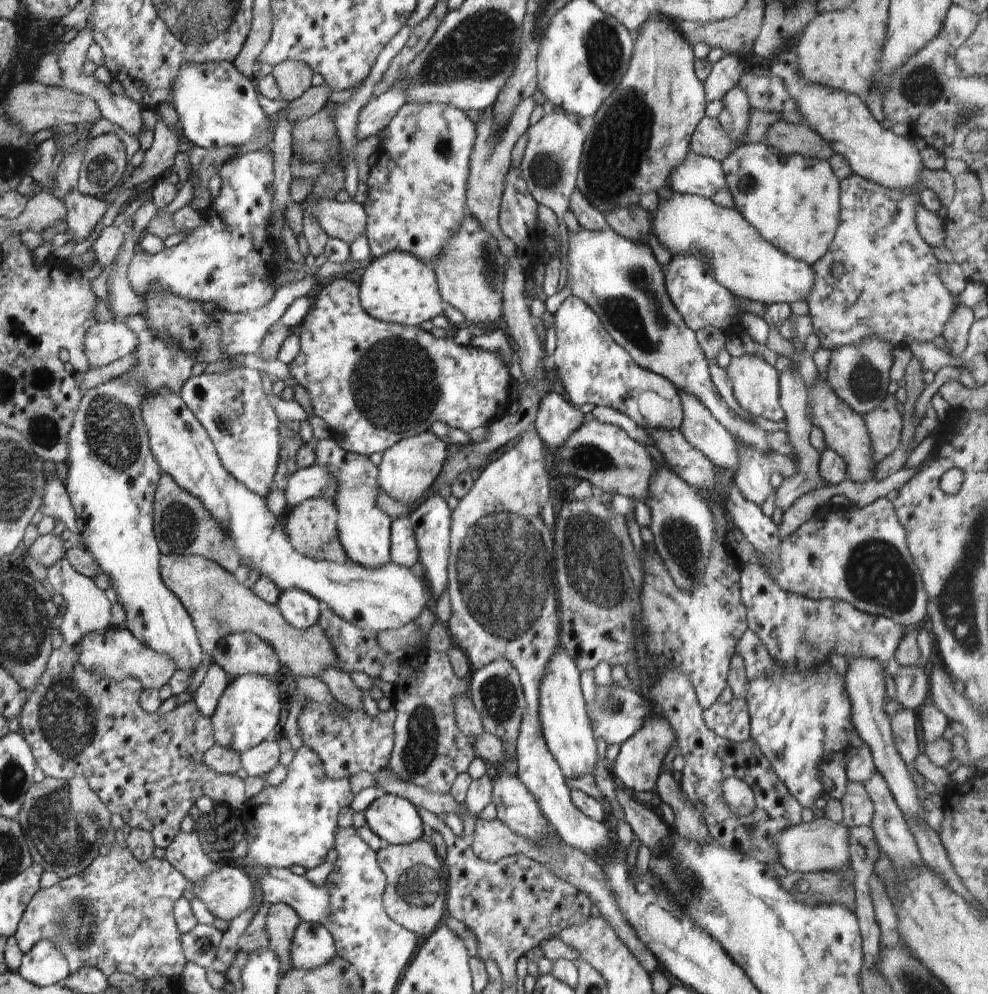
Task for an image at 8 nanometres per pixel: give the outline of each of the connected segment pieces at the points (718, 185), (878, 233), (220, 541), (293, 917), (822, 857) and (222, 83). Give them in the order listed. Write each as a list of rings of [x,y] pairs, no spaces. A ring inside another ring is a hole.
[[[702,155],[685,158],[669,174],[669,186],[679,193],[711,198],[727,186],[722,165]]]
[[[854,172],[839,183],[839,225],[825,255],[811,266],[815,272],[815,281],[813,290],[805,298],[808,315],[813,321],[813,333],[818,336],[820,347],[832,350],[859,343],[870,335],[890,341],[893,348],[907,348],[914,341],[934,340],[952,316],[959,298],[953,297],[940,281],[939,261],[934,257],[932,247],[918,234],[915,212],[916,205],[920,205],[920,197],[916,191],[906,196],[898,189],[880,186]],[[834,262],[844,266],[840,278],[832,276],[830,266]]]
[[[161,473],[153,505],[154,534],[162,555],[200,555],[218,563],[229,573],[234,573],[242,563],[234,543],[222,526],[210,516],[201,500],[180,488],[169,474]]]
[[[276,903],[269,906],[266,915],[266,930],[269,936],[269,948],[275,952],[284,975],[291,966],[291,944],[297,924],[301,918],[288,904]]]
[[[818,817],[781,830],[773,838],[780,864],[787,872],[799,873],[850,867],[847,828],[843,822],[837,824],[825,817]]]
[[[231,61],[186,63],[172,83],[171,105],[178,114],[178,127],[189,143],[202,148],[240,146],[269,131],[270,118],[258,103],[254,81],[244,76]]]

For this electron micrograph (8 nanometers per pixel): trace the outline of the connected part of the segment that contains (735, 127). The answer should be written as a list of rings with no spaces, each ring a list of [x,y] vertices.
[[[736,85],[724,95],[721,102],[723,108],[716,120],[732,140],[740,142],[738,138],[746,134],[751,109],[745,90]]]

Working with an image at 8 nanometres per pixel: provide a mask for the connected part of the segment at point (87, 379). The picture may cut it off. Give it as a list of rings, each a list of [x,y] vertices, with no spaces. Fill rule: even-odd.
[[[136,350],[132,354],[126,354],[106,366],[92,368],[86,372],[77,373],[77,380],[79,380],[80,390],[89,390],[104,384],[116,377],[123,375],[131,366],[138,362],[136,358]]]

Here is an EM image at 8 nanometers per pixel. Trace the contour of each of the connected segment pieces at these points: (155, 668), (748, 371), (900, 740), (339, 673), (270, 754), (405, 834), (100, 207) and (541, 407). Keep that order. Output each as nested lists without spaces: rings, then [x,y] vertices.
[[[114,627],[102,632],[88,633],[72,647],[79,654],[80,664],[92,672],[116,682],[132,677],[140,681],[144,690],[150,691],[162,688],[177,669],[167,653],[152,652],[127,628]]]
[[[744,353],[739,357],[732,357],[725,368],[728,380],[732,384],[732,392],[740,408],[746,410],[754,418],[766,418],[772,422],[782,422],[785,413],[780,406],[779,371],[767,363],[762,357]]]
[[[902,707],[889,719],[898,754],[908,766],[914,766],[914,759],[920,750],[920,746],[918,746],[920,742],[918,742],[918,734],[916,734],[916,729],[919,727],[916,712]]]
[[[326,667],[319,676],[328,686],[333,698],[351,709],[362,709],[362,690],[358,689],[350,679],[350,675],[338,667]]]
[[[266,739],[257,747],[239,753],[241,767],[250,777],[264,777],[279,763],[279,752],[278,741]]]
[[[380,793],[363,813],[370,830],[390,845],[407,845],[423,836],[418,809],[405,798]]]
[[[77,190],[68,194],[62,201],[67,208],[66,233],[76,244],[90,236],[90,232],[108,211],[110,205],[105,198],[80,194]]]
[[[558,388],[550,389],[541,396],[535,418],[535,427],[547,448],[548,457],[555,457],[557,448],[564,444],[583,422],[580,409],[566,401]]]

